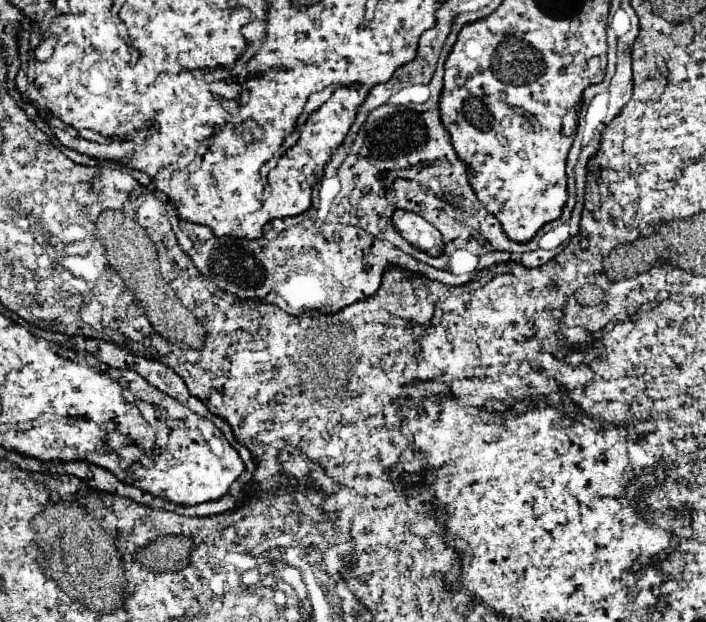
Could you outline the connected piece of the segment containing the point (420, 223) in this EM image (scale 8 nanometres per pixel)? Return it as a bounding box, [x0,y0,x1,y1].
[391,209,443,255]

